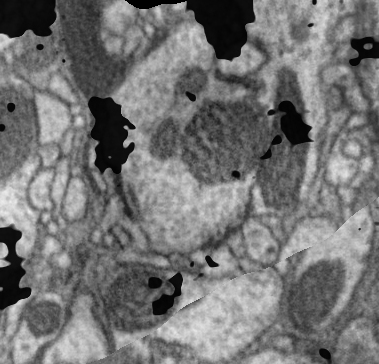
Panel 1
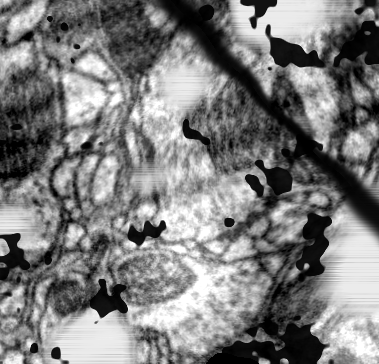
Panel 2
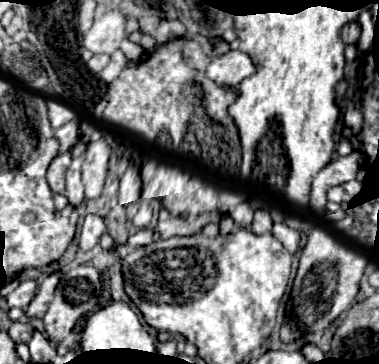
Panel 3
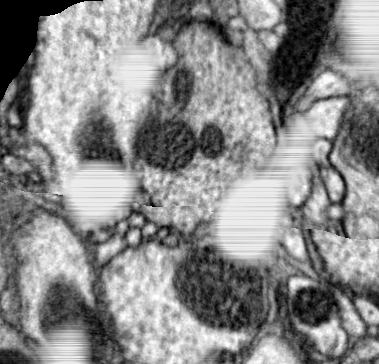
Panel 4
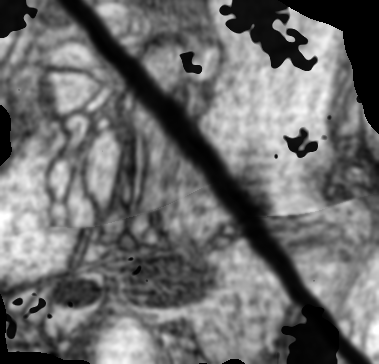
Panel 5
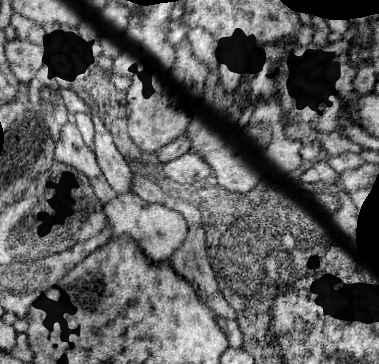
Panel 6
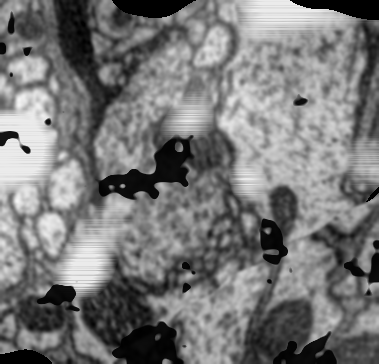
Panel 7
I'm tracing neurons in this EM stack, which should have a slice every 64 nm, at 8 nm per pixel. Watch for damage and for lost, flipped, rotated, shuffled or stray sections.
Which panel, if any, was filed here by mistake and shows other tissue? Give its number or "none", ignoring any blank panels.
6

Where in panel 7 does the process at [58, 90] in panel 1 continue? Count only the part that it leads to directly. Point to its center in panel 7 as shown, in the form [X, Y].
[26, 69]

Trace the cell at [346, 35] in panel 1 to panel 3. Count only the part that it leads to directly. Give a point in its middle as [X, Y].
[351, 33]

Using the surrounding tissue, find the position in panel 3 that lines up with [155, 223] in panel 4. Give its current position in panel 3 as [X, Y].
[236, 205]

